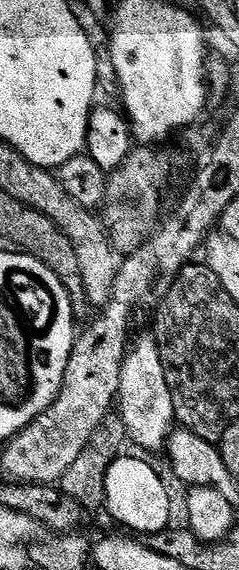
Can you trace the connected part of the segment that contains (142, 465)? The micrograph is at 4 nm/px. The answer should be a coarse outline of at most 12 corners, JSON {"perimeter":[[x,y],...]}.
{"perimeter":[[120,455],[105,509],[138,534],[172,523],[171,496],[145,461]]}

